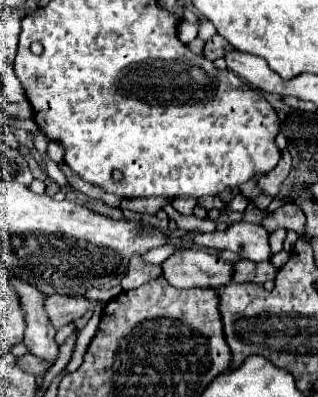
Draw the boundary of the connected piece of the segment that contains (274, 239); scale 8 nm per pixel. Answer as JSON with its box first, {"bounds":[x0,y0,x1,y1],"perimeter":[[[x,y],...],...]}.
{"bounds":[269,228,287,254],"perimeter":[[[277,228],[273,232],[269,232],[269,244],[271,244],[271,254],[277,254],[283,250],[283,240],[287,236],[285,228]]]}

